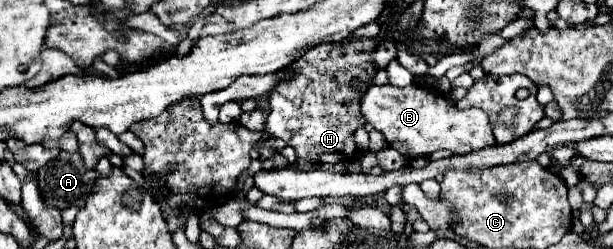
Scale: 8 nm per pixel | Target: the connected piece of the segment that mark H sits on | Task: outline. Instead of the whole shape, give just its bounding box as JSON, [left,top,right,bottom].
[266,38,376,162]

